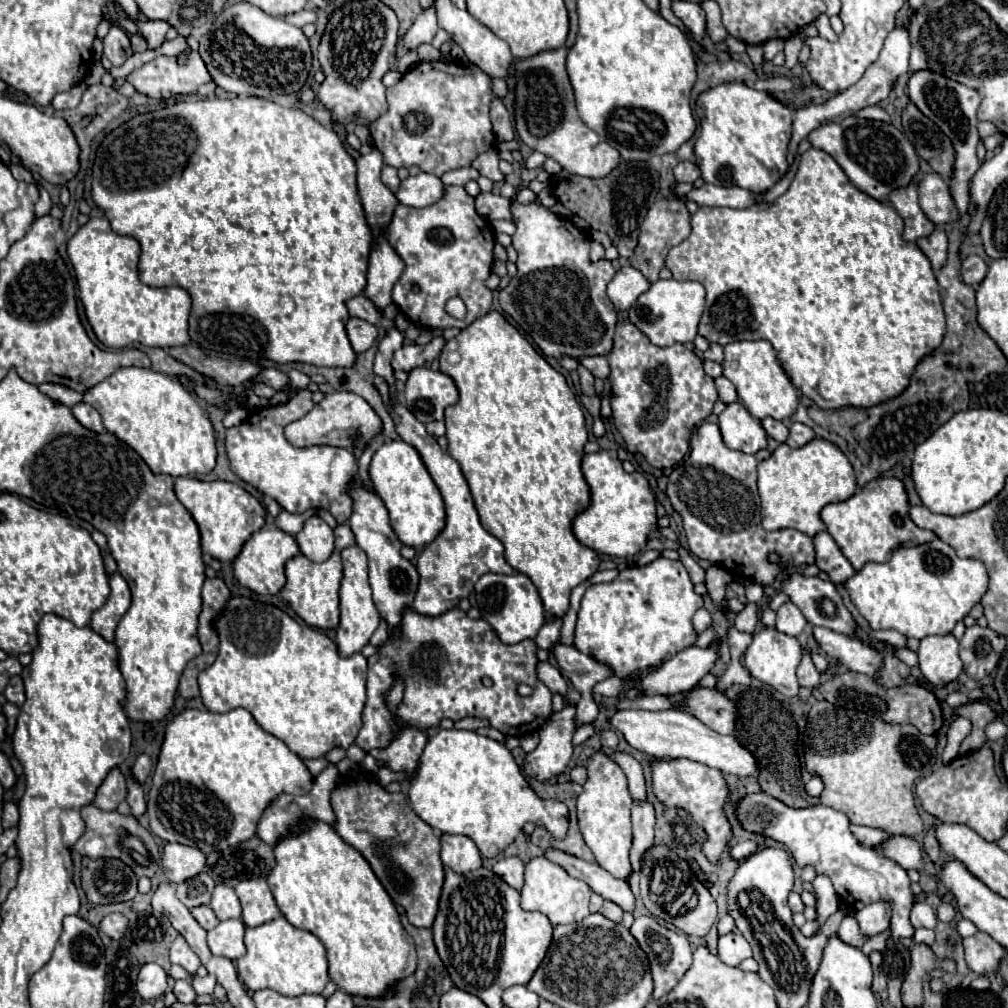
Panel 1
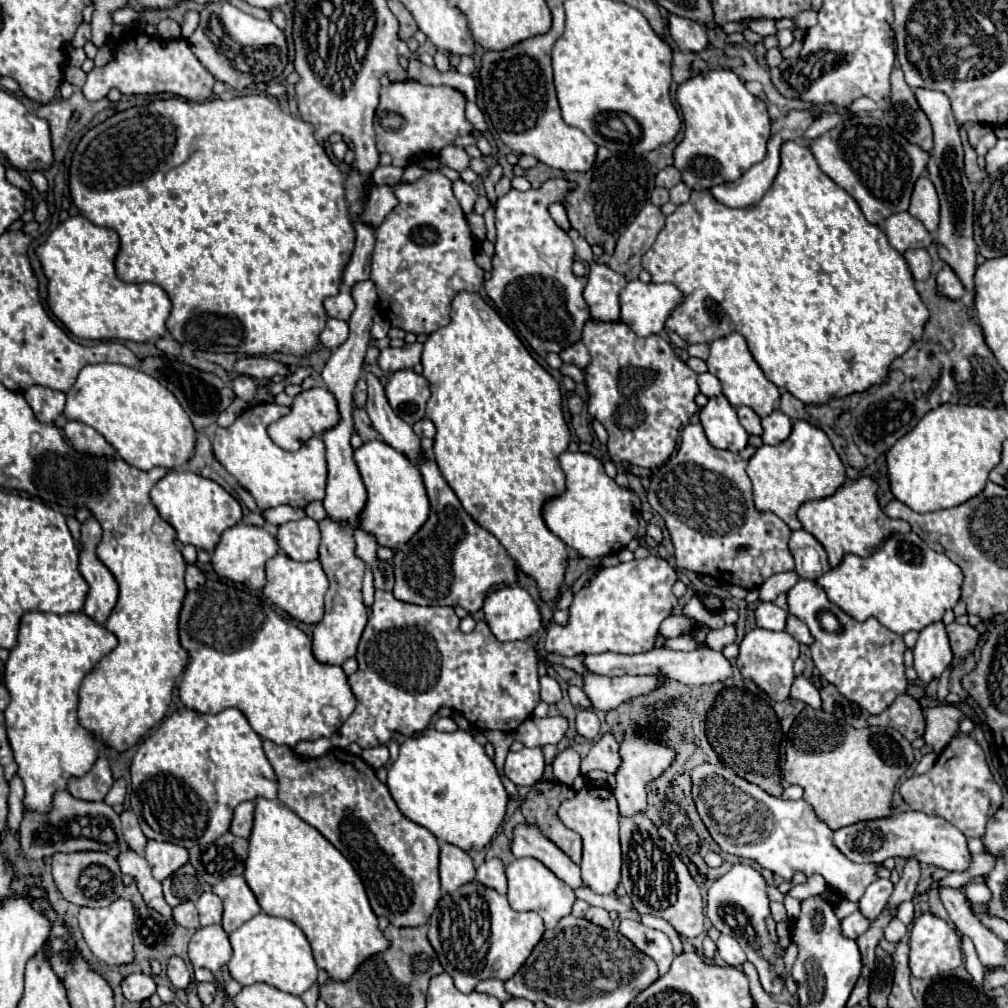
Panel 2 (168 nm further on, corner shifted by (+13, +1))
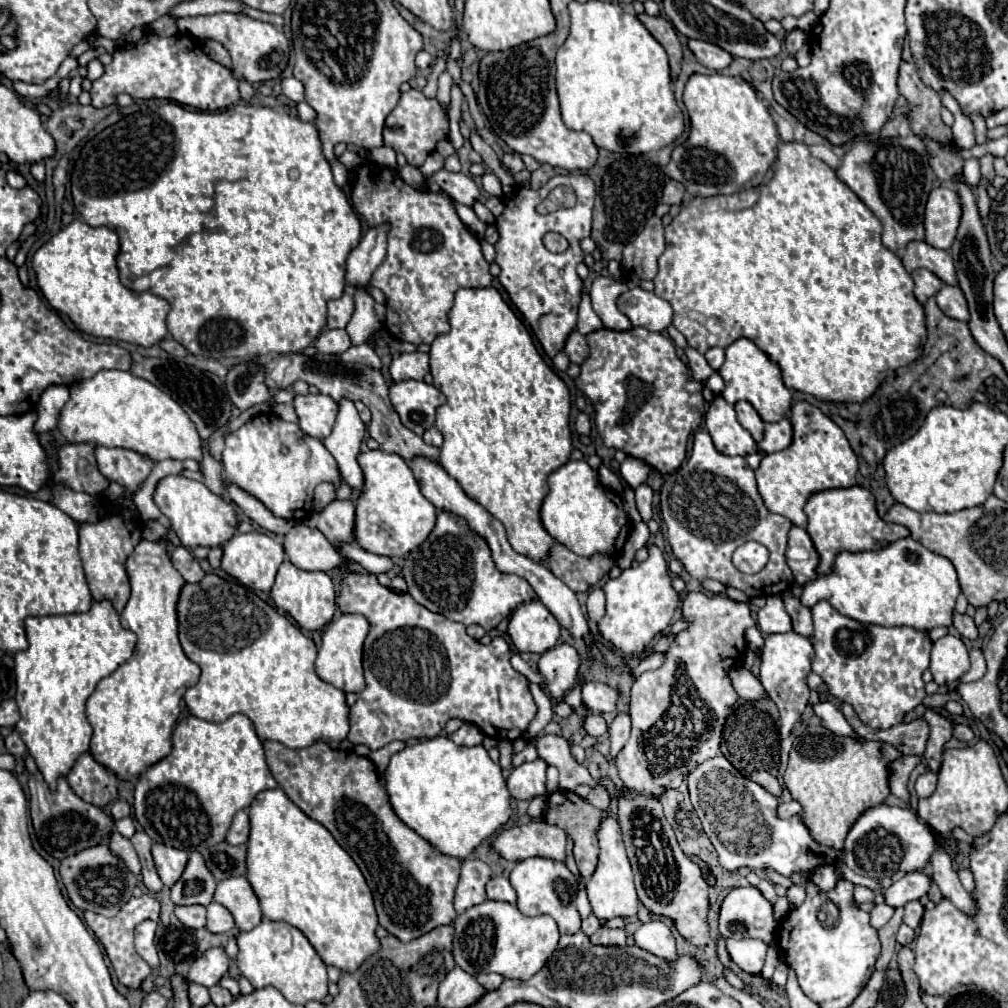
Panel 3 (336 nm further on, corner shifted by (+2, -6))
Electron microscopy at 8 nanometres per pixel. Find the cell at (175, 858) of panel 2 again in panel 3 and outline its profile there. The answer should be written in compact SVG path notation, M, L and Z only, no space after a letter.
M153 844L153 858L157 858L157 872L161 882L171 888L183 874L189 854L185 850L177 850L177 848L169 848L169 846L161 846L161 844Z

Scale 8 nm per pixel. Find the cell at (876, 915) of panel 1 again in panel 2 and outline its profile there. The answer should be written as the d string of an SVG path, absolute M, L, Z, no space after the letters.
M876 879L866 893L860 899L860 911L868 917L868 919L876 919L880 915L880 911L884 909L890 893L894 889L894 883L890 879Z

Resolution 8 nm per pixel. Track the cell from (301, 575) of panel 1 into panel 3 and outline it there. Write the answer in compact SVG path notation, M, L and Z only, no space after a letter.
M285 560L279 570L275 584L271 588L271 600L277 608L287 612L297 620L297 624L305 630L319 630L323 628L335 614L337 604L335 604L335 588L331 578L325 572L305 572L293 566L289 560Z

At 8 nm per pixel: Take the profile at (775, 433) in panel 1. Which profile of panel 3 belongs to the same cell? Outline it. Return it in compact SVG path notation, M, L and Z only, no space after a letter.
M737 402L735 410L737 410L737 418L741 418L741 426L745 426L755 438L755 442L759 442L763 438L763 420L757 414L757 410L749 402Z

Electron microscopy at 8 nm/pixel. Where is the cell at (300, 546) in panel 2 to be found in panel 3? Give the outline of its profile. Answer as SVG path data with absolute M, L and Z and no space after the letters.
M297 524L285 534L283 548L287 558L301 570L329 572L337 568L337 562L341 562L341 556L333 550L321 530L305 524Z

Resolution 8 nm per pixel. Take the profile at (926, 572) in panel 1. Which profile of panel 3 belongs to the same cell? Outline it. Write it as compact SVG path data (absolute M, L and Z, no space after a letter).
M901 538L877 552L841 552L831 574L803 586L801 604L811 608L819 600L827 600L839 614L863 624L931 630L953 624L959 594L959 576L949 558L931 552L913 538Z

